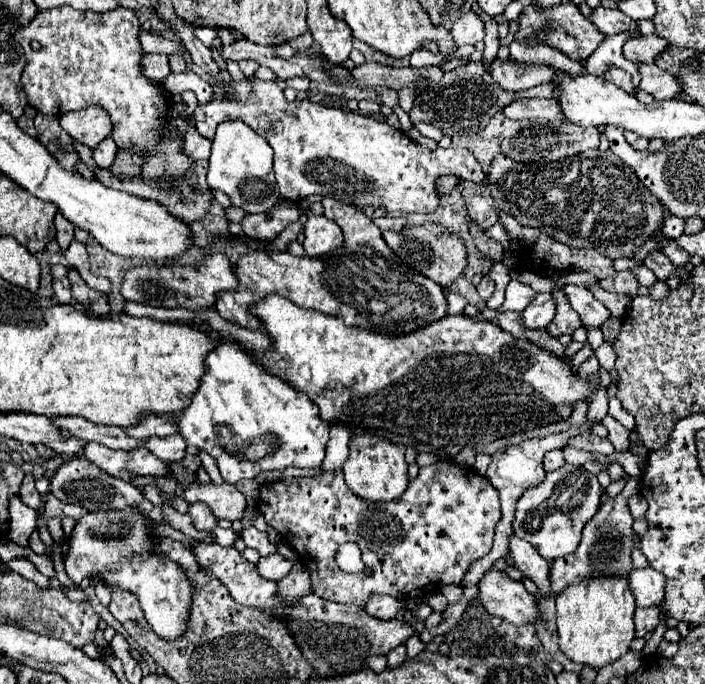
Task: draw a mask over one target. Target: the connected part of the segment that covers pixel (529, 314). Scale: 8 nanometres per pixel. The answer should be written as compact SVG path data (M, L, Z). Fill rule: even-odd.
M538 294L522 312L522 316L528 328L546 328L556 316L556 302L552 294Z

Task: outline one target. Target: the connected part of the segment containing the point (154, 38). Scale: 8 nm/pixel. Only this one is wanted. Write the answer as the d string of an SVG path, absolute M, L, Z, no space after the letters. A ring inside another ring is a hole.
M140 32L138 34L138 40L140 40L140 46L144 52L156 52L156 54L174 54L174 52L180 52L178 50L178 42L172 42L172 40L166 40L162 38L160 34L152 34L152 32Z

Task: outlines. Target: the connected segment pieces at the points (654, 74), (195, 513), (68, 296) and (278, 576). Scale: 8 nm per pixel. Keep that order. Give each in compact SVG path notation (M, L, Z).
M636 64L642 80L640 80L640 90L652 94L656 100L676 100L682 94L682 88L678 80L670 74L660 70L658 66L648 66L648 64Z
M202 502L190 504L188 514L190 514L190 518L192 518L192 524L194 524L198 530L208 530L208 532L212 532L214 524L218 522L216 516L212 514L212 510L210 510L206 504L202 504Z
M60 278L54 280L54 296L60 304L68 304L72 300L72 292L70 292L70 282L68 278Z
M272 554L272 556L266 556L266 558L260 558L258 562L258 572L260 576L272 580L272 582L278 582L282 580L282 576L286 576L290 570L292 570L294 562L280 556L280 554Z

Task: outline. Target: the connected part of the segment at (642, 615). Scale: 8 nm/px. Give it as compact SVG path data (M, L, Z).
M658 606L636 608L634 622L636 622L636 638L644 638L652 634L660 622L660 608Z

